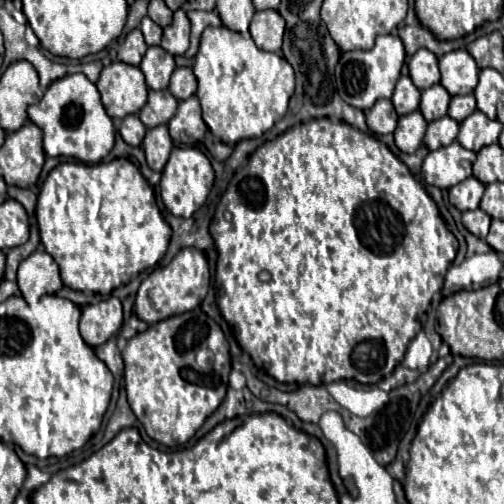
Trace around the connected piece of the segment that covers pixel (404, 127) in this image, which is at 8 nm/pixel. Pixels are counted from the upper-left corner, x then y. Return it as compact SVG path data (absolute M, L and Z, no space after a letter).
M419 110L401 116L395 130L395 146L405 154L413 154L421 146L425 130L427 130L427 122Z

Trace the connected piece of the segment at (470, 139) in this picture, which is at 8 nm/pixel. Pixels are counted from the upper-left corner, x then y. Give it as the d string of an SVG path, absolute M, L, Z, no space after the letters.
M475 110L471 116L467 116L459 124L457 142L467 150L479 152L483 146L497 142L501 128L503 128L503 124L499 124L499 120L489 120L483 112Z

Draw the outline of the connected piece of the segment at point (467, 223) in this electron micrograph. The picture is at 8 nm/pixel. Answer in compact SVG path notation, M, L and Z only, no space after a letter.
M467 210L467 212L463 212L463 226L471 232L471 234L475 234L477 238L485 238L487 236L487 232L489 232L489 222L491 222L491 218L483 212L483 210Z

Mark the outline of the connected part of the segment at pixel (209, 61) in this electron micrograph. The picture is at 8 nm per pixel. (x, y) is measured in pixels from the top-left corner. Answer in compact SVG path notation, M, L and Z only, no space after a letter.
M225 26L203 32L193 72L199 80L197 98L201 100L203 120L213 136L229 146L269 132L287 112L289 98L295 90L295 74L287 60L275 52L259 50L251 38Z

